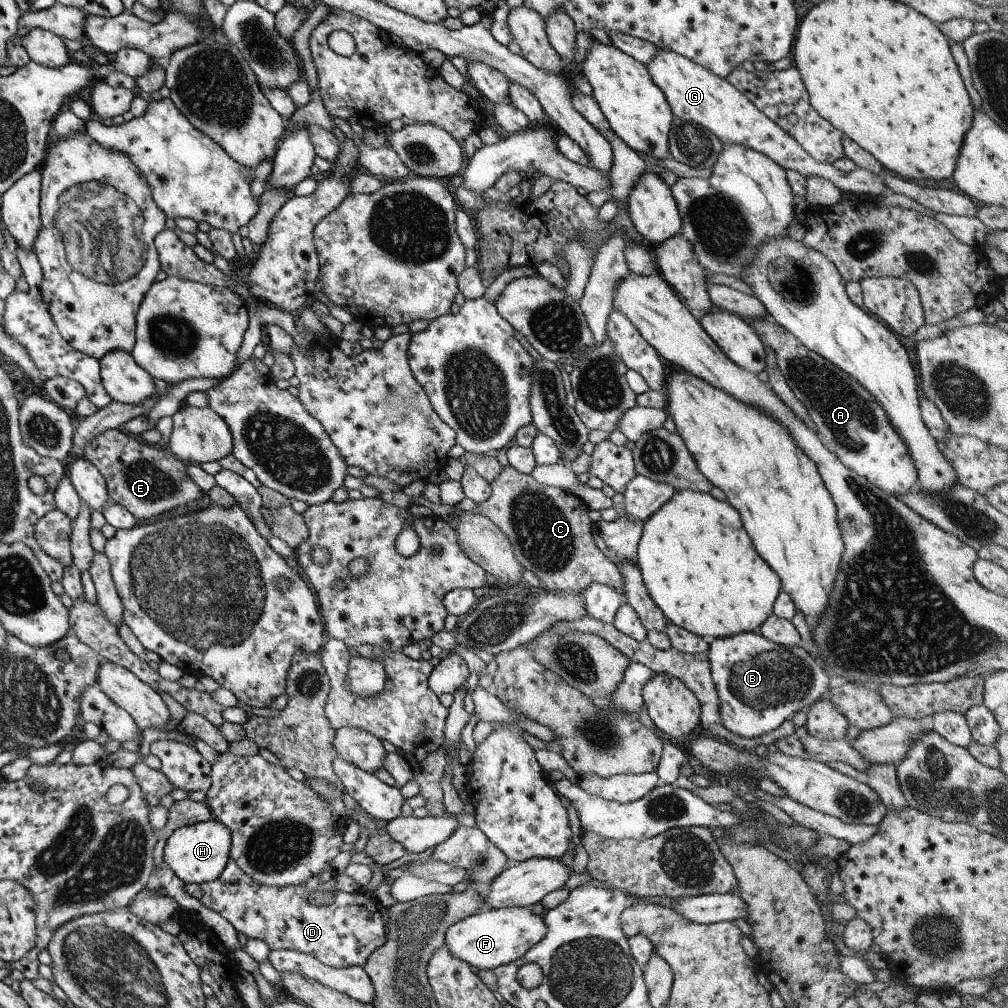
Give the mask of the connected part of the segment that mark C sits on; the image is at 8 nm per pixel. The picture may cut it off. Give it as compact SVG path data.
M512 466L502 467L491 486L490 498L478 504L477 508L472 510L472 514L482 514L498 526L498 529L512 542L516 560L525 570L536 574L540 582L545 582L545 589L556 594L566 592L572 596L582 594L592 584L604 584L616 590L623 590L622 574L615 561L606 558L596 546L594 542L596 529L589 518L590 509L578 496L551 485L538 484L531 475L517 472Z

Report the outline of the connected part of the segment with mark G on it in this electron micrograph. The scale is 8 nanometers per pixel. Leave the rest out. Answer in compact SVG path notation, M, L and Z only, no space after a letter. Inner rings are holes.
M660 49L652 62L645 65L650 72L650 78L665 95L666 101L674 114L686 122L709 129L722 144L730 146L746 146L756 152L762 152L772 162L776 162L784 170L800 172L806 180L810 176L820 176L830 180L842 194L866 194L875 198L880 194L888 194L884 180L876 173L857 168L853 172L844 173L837 170L833 164L814 160L792 136L781 130L772 119L763 114L742 92L739 92L726 79L712 74L702 66L688 60L672 50Z

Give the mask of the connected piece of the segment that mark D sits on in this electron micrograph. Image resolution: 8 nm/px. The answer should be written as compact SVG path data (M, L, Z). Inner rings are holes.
M228 858L224 872L217 880L200 885L204 892L200 901L206 908L224 917L237 933L242 932L248 939L266 942L271 951L292 950L310 954L319 962L333 968L363 968L368 956L386 942L387 930L380 905L368 892L359 890L347 894L337 890L336 884L335 874L329 870L312 876L298 886L258 884L244 870L240 870L232 858ZM314 888L335 890L334 902L328 906L308 904L306 896Z

